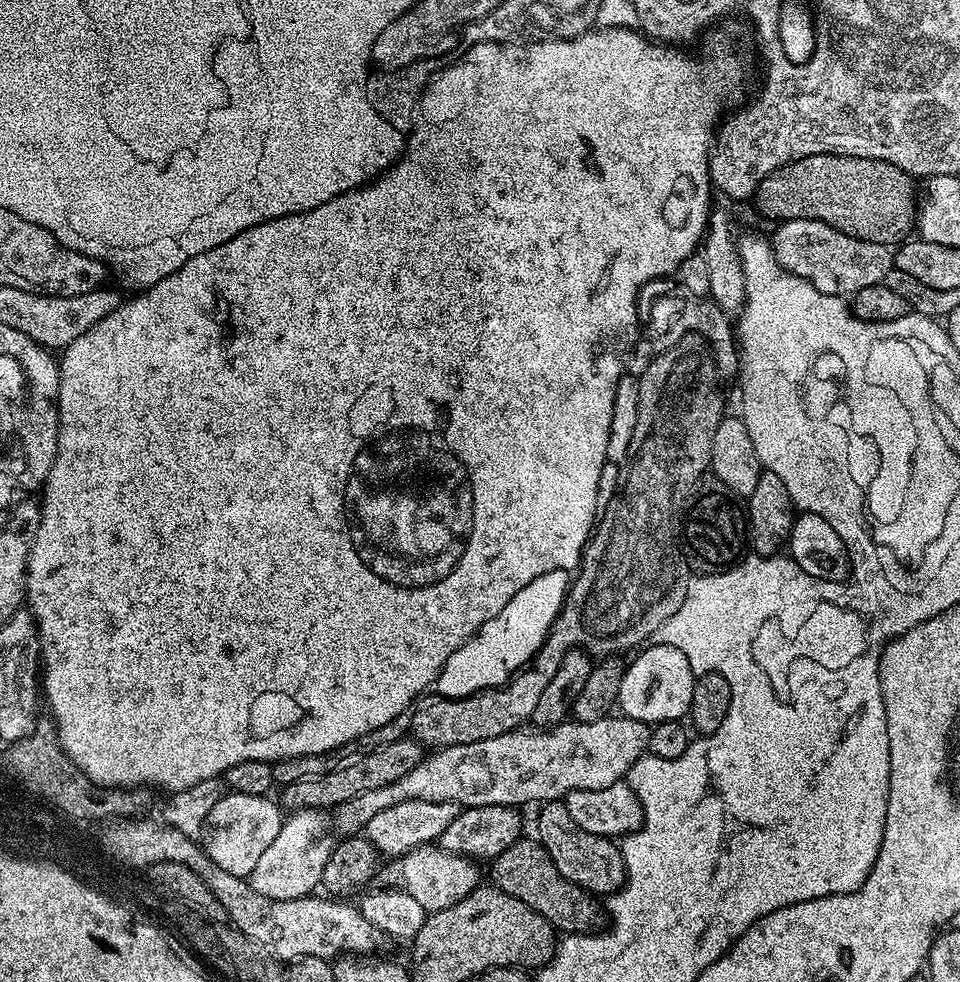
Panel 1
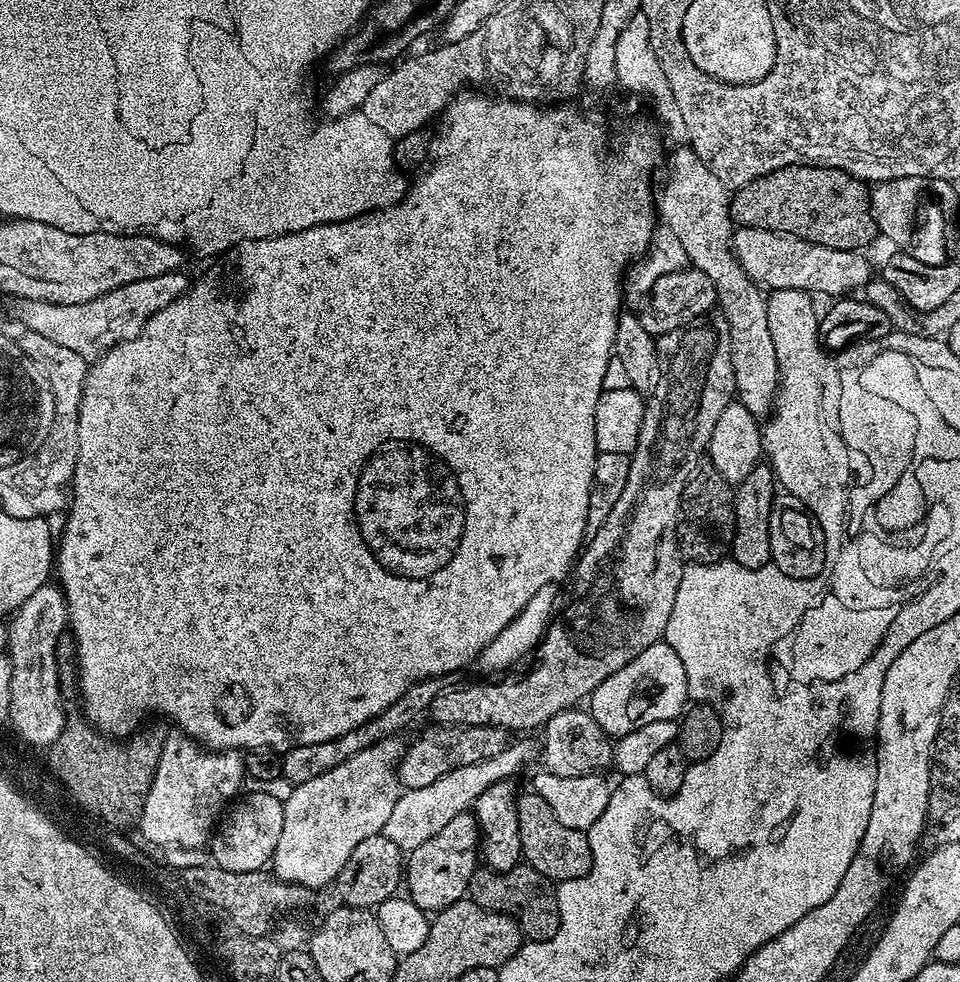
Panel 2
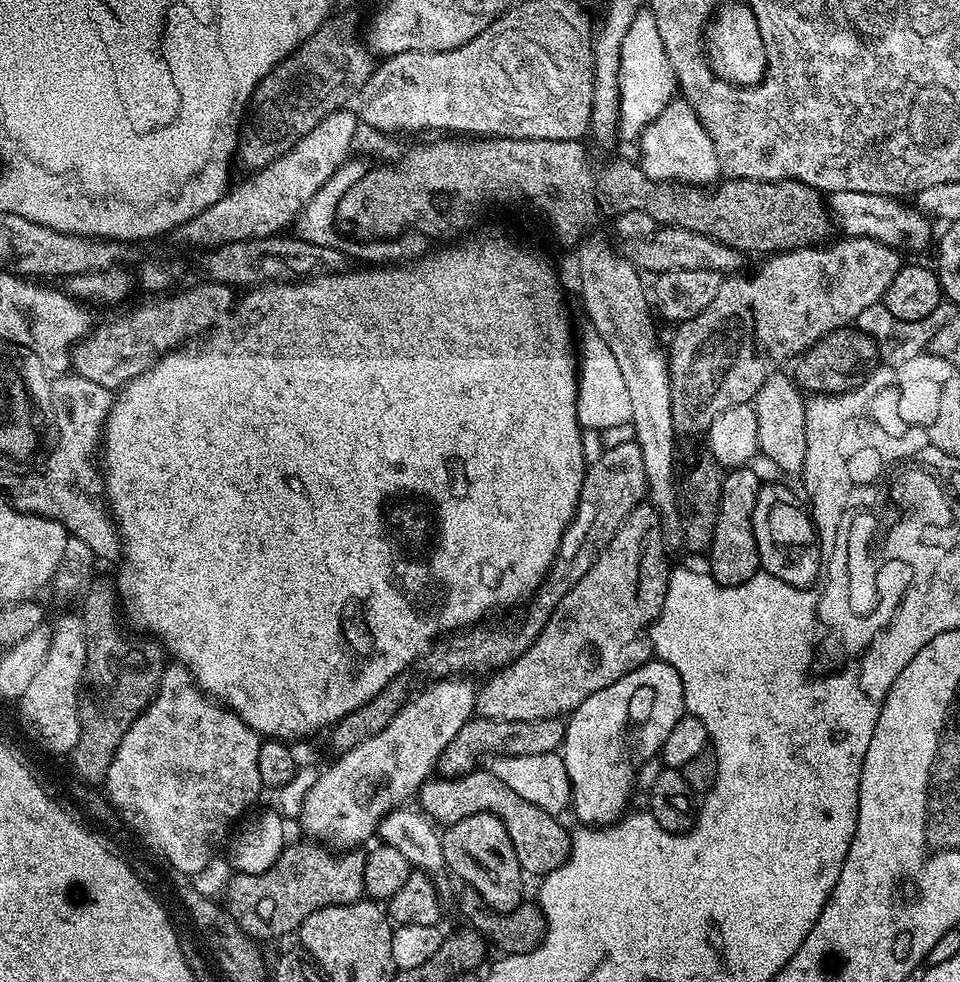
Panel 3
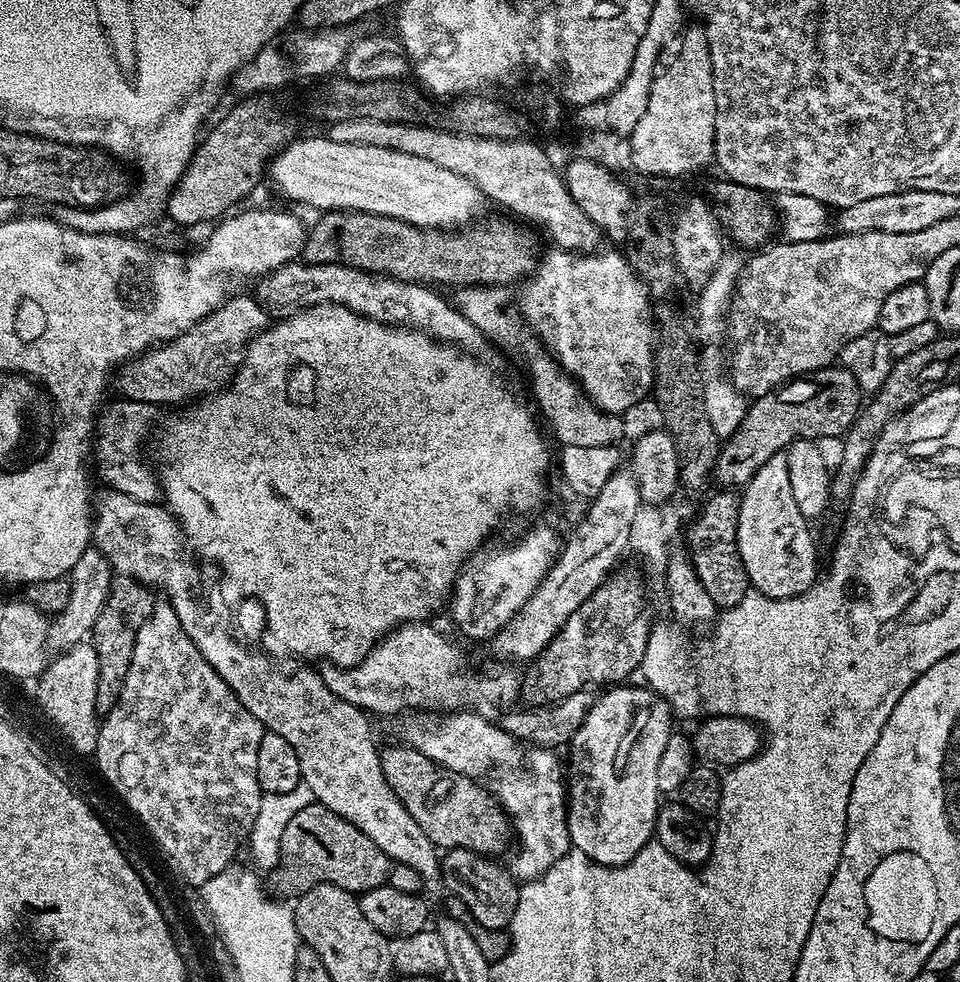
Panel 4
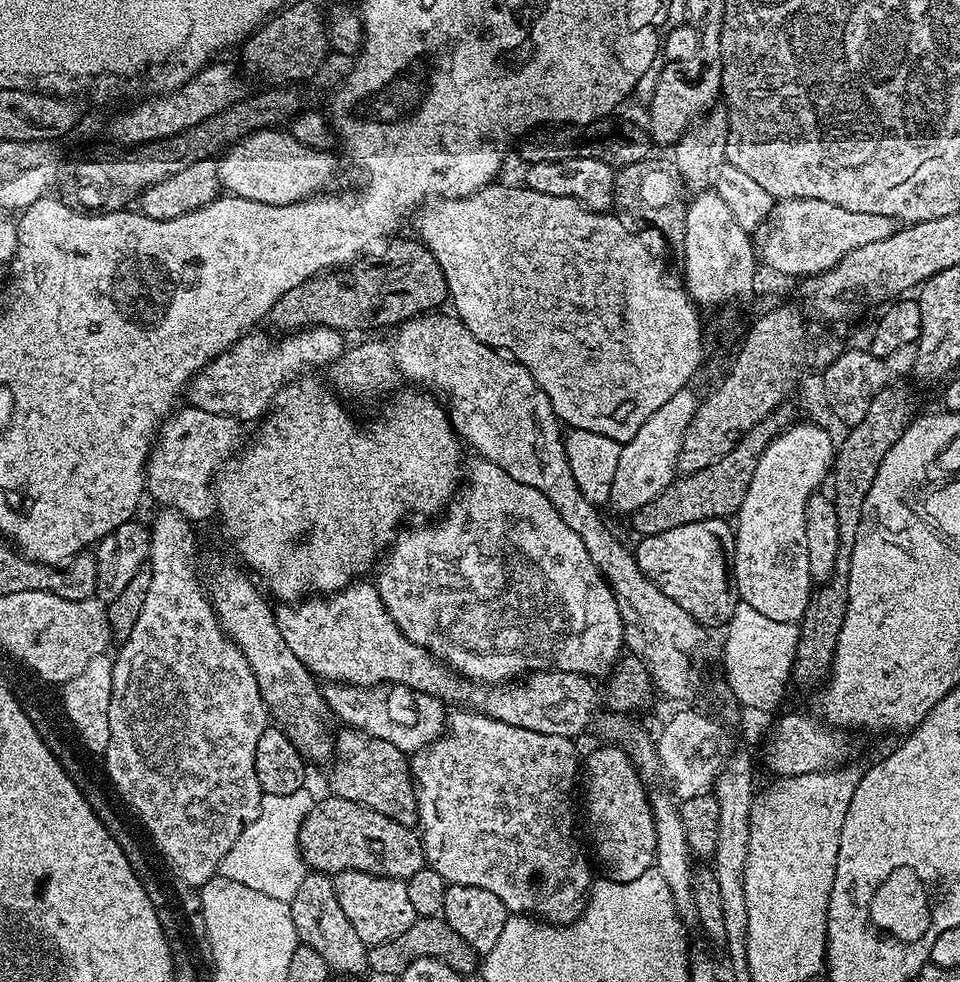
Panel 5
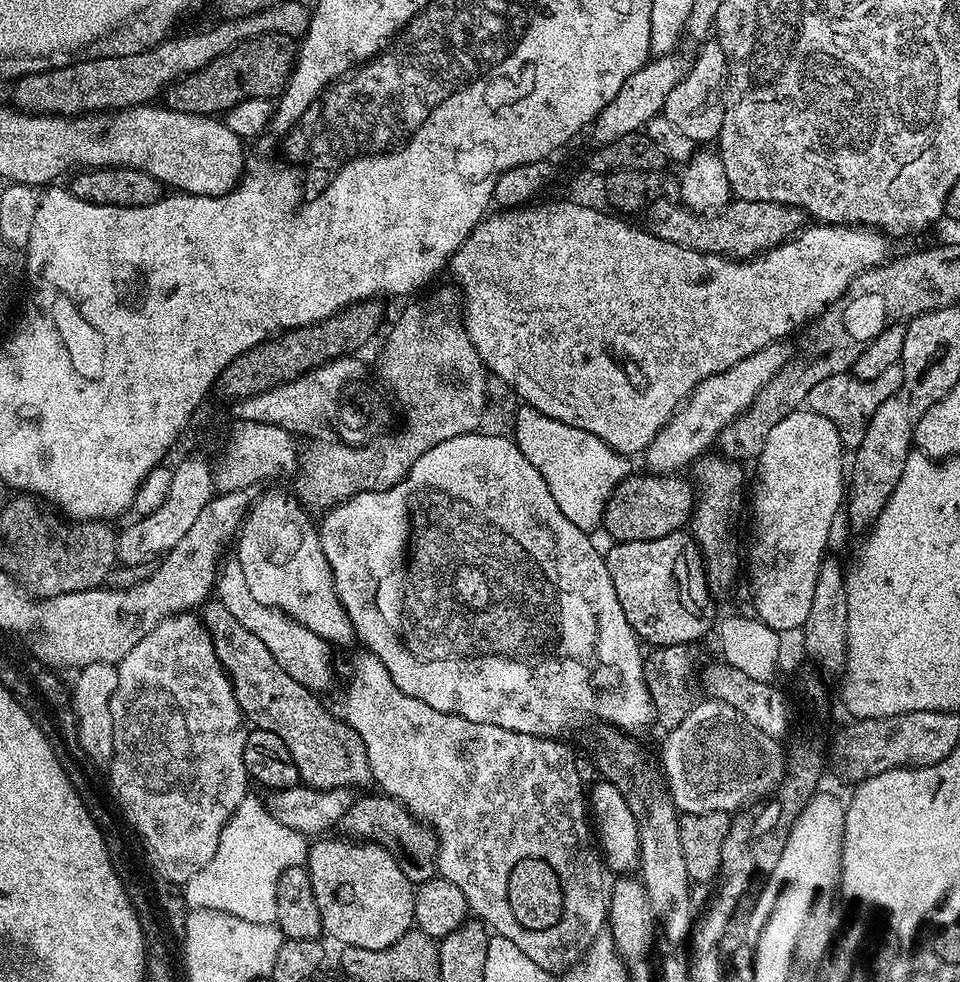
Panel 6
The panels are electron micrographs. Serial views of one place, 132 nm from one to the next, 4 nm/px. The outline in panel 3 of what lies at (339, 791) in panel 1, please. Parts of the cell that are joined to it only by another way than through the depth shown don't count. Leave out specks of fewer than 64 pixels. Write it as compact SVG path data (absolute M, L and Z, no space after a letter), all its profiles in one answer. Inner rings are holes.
M476 716L468 720L454 734L450 746L442 750L438 758L435 771L441 777L465 776L468 772L477 771L480 759L493 756L521 756L522 754L542 754L547 757L548 753L557 751L564 743L565 721L560 718L546 718L534 722L506 722L495 720L485 716Z

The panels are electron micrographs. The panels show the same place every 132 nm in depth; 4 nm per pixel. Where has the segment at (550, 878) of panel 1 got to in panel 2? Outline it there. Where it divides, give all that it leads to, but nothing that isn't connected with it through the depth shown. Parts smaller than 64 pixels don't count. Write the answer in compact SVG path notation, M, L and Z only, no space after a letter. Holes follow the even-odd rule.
M519 862L505 872L496 872L487 866L477 867L476 873L468 879L467 895L486 910L505 912L514 917L516 925L529 941L549 940L560 929L560 911L553 881L547 880L527 862Z

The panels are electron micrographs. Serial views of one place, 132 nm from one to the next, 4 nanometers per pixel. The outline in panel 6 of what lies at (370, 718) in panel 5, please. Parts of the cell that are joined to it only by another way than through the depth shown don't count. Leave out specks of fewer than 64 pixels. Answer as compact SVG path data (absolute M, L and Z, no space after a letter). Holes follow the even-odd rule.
M230 560L228 563L225 561L221 565L217 575L216 596L226 610L242 623L242 626L256 634L256 637L268 647L280 667L293 680L317 694L323 693L322 690L331 686L334 680L331 645L326 640L318 638L312 630L307 630L292 616L256 601L255 597L252 597L239 561Z

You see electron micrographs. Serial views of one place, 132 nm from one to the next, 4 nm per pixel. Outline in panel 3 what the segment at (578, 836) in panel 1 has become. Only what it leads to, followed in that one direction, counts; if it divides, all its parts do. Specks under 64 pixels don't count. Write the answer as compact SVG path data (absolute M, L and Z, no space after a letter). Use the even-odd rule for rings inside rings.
M487 770L468 772L465 776L429 779L418 793L419 800L421 804L419 807L424 815L440 826L454 824L468 815L483 812L496 815L506 828L517 860L529 877L530 875L536 876L535 878L549 876L565 864L572 849L569 829L564 829L557 817L546 810L538 810L538 806L526 802L526 798L514 794L510 786L498 782L498 778L494 778L492 772Z

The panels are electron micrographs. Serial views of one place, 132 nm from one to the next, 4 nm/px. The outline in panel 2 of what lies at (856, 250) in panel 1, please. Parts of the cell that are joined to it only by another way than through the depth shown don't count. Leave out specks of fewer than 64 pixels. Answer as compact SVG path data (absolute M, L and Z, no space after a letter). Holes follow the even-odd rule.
M737 227L732 234L732 253L742 266L742 270L761 289L777 292L790 290L793 294L817 294L821 292L828 298L840 298L845 294L852 294L855 290L863 289L869 280L873 279L872 264L864 257L863 251L851 252L850 250L834 250L830 246L818 246L818 242L806 242L797 236L785 232L771 232L761 228Z

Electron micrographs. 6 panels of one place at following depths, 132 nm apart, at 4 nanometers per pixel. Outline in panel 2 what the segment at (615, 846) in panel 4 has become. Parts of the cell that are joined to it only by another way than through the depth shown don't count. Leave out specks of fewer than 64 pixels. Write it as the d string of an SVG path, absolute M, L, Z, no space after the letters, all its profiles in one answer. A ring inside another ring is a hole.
M661 642L646 646L646 650L626 662L618 674L610 674L610 678L592 692L590 711L594 722L602 726L609 738L619 738L642 726L650 726L650 722L676 720L689 700L686 666L668 644Z

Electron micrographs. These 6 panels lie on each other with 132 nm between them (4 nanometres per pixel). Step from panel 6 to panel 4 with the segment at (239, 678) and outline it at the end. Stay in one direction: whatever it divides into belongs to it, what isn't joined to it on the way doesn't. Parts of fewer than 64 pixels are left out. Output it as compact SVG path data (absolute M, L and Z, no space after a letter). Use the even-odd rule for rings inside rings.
M391 745L381 749L380 771L400 804L407 808L438 850L467 848L490 856L507 849L500 844L500 836L496 836L496 820L503 820L506 815L496 816L500 806L486 790L476 796L482 786L475 779L438 767L408 746Z

